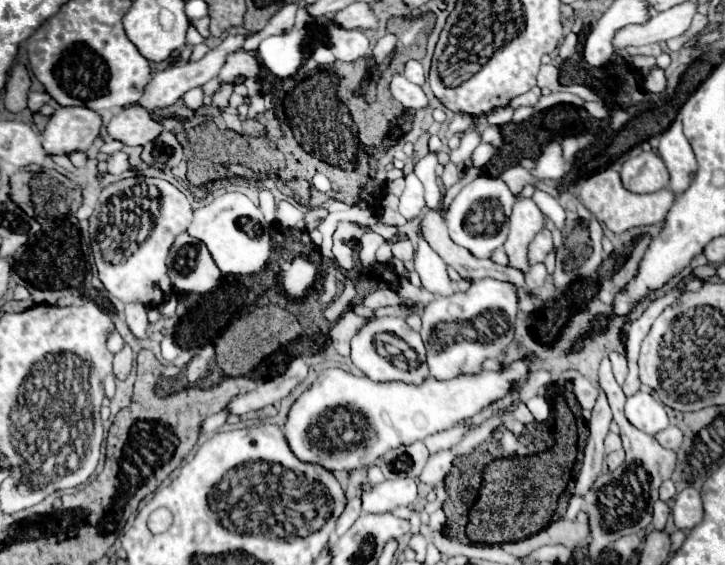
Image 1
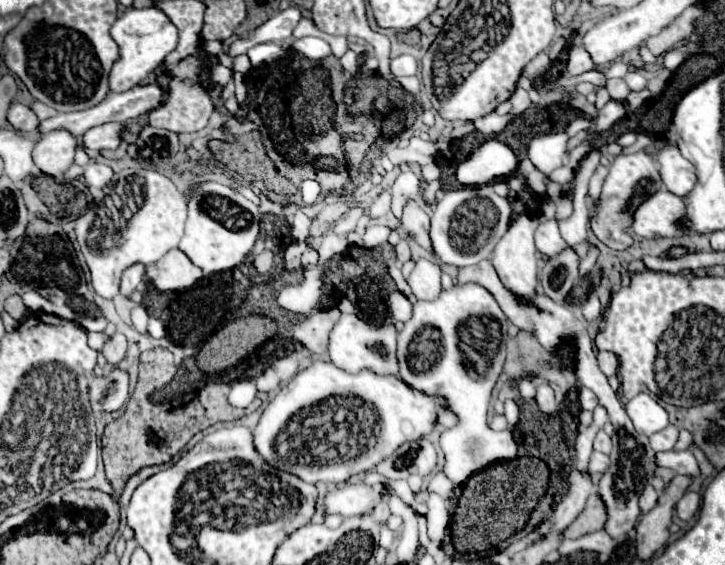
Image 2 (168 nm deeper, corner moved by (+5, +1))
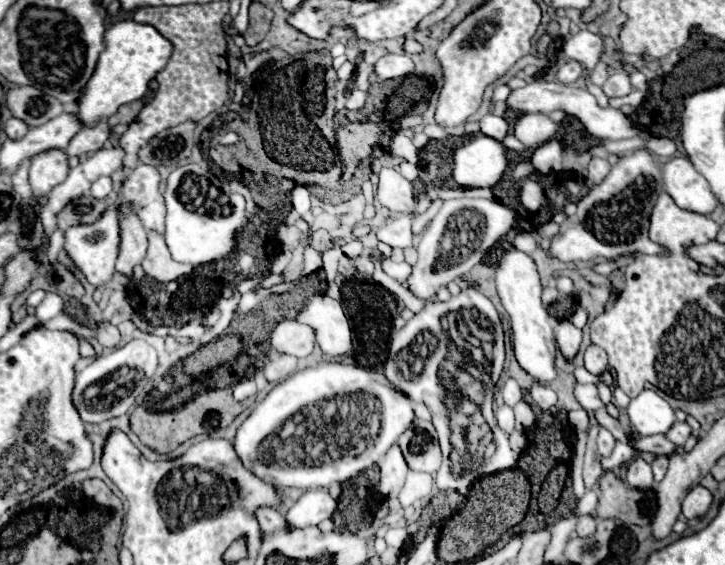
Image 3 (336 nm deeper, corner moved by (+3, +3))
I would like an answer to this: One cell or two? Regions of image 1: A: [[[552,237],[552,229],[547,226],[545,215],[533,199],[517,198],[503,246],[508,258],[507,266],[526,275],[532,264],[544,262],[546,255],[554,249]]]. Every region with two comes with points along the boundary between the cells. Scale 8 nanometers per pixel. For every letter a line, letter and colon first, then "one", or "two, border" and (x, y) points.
A: two, border (547, 226), (528, 245), (528, 260), (531, 264)

